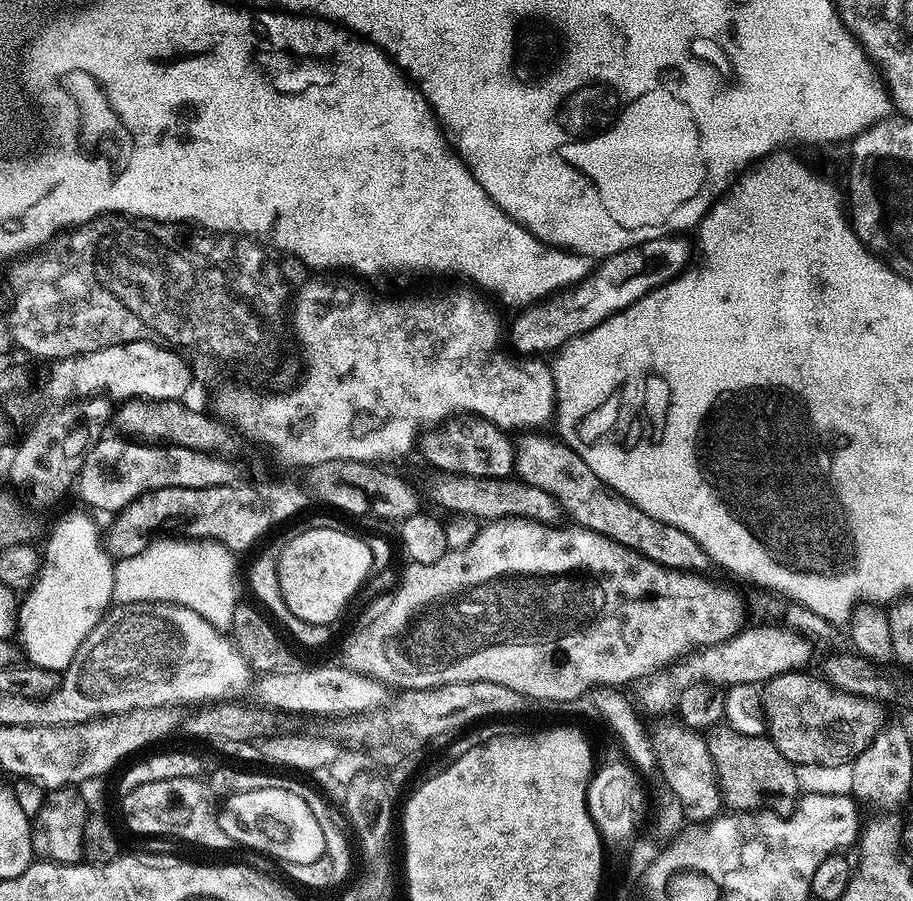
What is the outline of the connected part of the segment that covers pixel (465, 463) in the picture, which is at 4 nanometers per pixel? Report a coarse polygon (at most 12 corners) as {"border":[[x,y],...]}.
{"border":[[464,414],[427,429],[418,452],[444,474],[503,480],[514,440]]}

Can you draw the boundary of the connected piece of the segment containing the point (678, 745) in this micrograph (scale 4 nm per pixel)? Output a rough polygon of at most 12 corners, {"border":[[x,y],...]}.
{"border":[[654,728],[656,768],[699,826],[722,812],[707,739]]}

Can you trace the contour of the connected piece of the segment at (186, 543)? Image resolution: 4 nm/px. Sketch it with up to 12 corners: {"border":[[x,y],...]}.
{"border":[[145,543],[114,564],[112,599],[177,604],[231,629],[233,549]]}

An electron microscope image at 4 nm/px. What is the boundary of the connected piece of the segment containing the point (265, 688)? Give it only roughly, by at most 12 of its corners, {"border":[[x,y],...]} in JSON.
{"border":[[336,664],[261,675],[277,713],[351,718],[389,703],[389,685]]}

